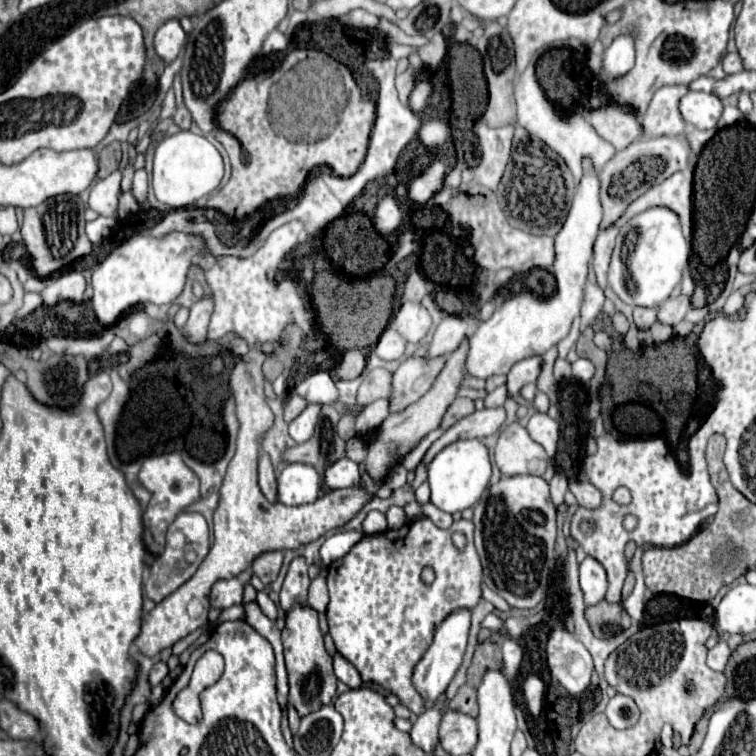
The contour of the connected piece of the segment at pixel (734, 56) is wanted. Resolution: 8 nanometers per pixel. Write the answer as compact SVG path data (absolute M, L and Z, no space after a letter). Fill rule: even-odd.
M726 53L726 57L722 59L722 67L724 71L730 75L730 73L740 73L744 71L744 65L742 65L742 57L738 53Z

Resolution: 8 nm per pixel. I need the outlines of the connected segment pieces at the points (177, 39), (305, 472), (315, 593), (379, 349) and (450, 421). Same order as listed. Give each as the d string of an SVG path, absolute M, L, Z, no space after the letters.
M170 19L168 23L164 23L154 37L154 49L166 65L180 55L184 43L186 43L186 33L182 31L176 19Z
M290 463L278 475L278 501L284 505L306 505L318 499L320 475L304 463Z
M322 569L322 573L312 579L310 583L310 591L308 591L308 605L314 607L318 613L326 611L328 605L328 589L326 589L326 571Z
M388 327L380 339L378 345L374 347L374 353L382 359L382 361L398 361L404 357L404 347L406 347L406 339L394 331L392 327Z
M458 397L458 399L448 407L448 411L446 411L440 427L442 427L442 429L448 429L448 427L452 427L458 419L470 415L472 411L474 411L474 401L468 399L468 397Z

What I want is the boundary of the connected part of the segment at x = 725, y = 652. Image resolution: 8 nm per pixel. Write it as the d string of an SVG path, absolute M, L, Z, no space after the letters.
M720 639L720 641L716 643L716 647L712 647L712 649L708 651L708 659L706 659L706 663L708 663L708 667L714 669L714 671L724 671L726 661L728 661L730 655L732 655L730 647L726 645L724 639Z

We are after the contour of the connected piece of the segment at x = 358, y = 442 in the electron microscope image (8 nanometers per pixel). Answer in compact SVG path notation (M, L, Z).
M350 439L346 445L346 457L360 463L366 457L366 445L362 443L362 439Z

